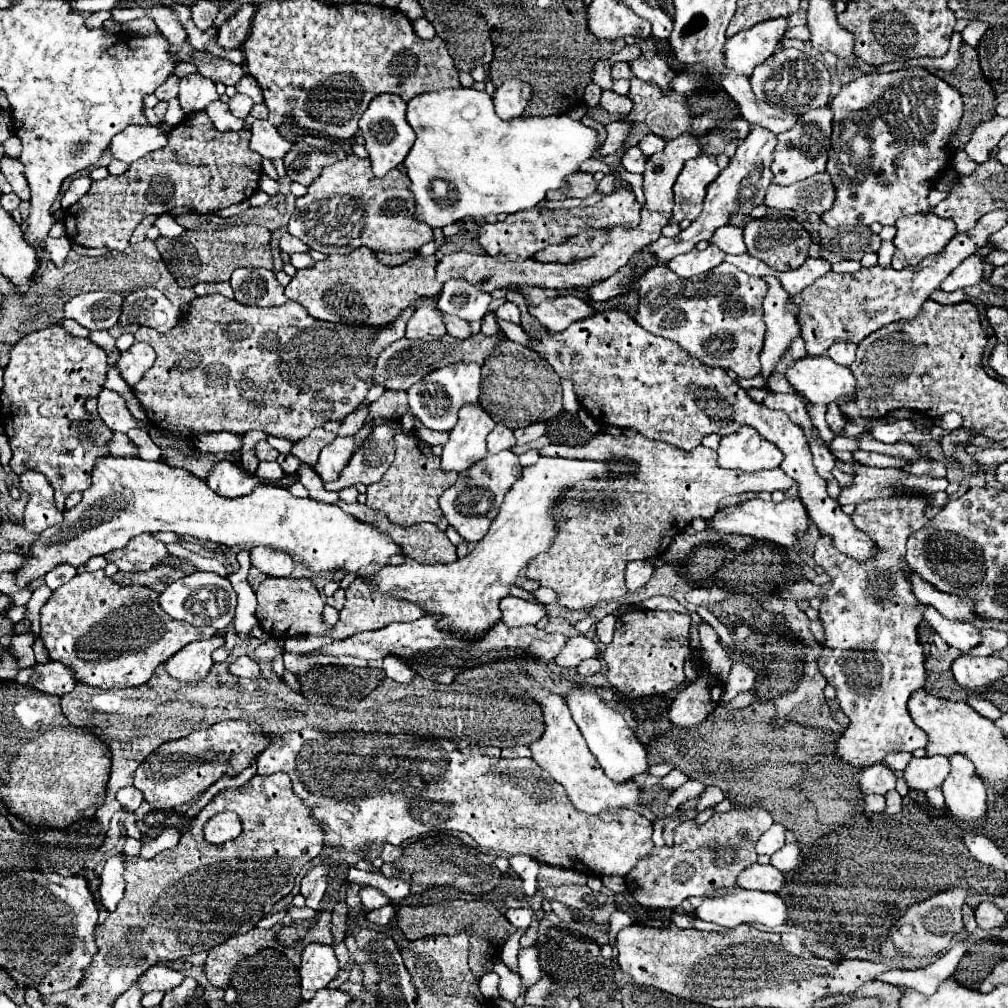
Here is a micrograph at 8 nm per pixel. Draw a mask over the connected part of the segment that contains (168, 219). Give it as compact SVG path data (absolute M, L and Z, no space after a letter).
M159 215L155 221L155 227L165 237L179 237L181 233L185 233L185 229L181 225L177 225L177 221L171 215Z

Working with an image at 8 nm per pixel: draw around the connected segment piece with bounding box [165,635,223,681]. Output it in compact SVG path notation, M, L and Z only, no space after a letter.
M219 635L207 639L207 641L193 641L185 645L177 655L173 655L167 663L165 669L171 677L179 681L199 681L209 673L213 659L211 653L223 645L223 639Z

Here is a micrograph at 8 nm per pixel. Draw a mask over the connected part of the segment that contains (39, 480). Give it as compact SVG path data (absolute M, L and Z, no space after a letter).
M25 471L19 475L19 487L31 493L25 507L25 529L31 533L43 533L47 527L63 521L63 513L53 503L53 487L47 477L37 471Z

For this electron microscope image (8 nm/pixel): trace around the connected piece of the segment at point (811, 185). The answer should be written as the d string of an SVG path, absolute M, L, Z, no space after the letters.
M817 173L793 185L771 185L765 205L777 211L793 213L825 213L833 205L835 189L827 173Z

